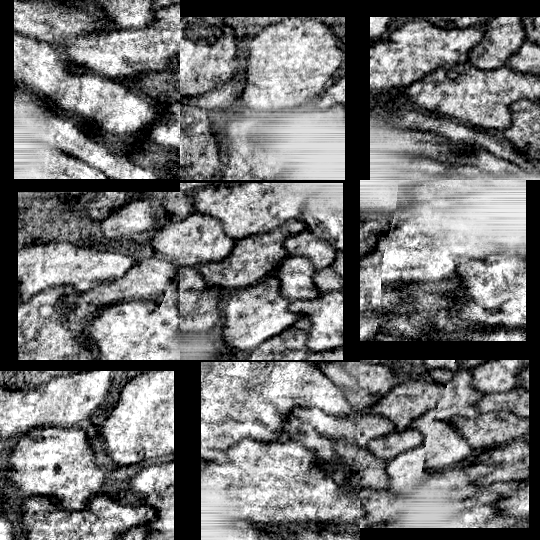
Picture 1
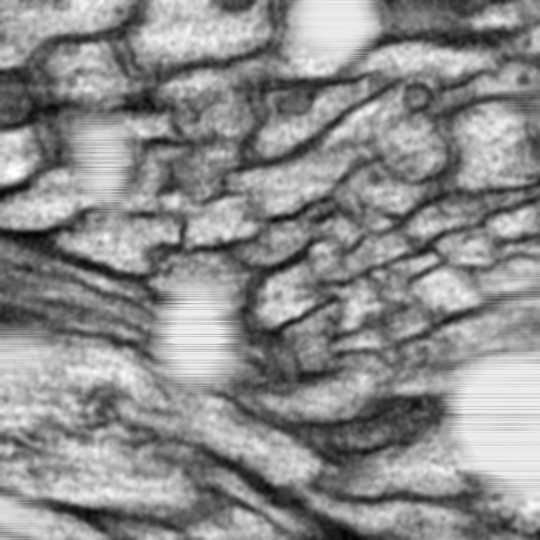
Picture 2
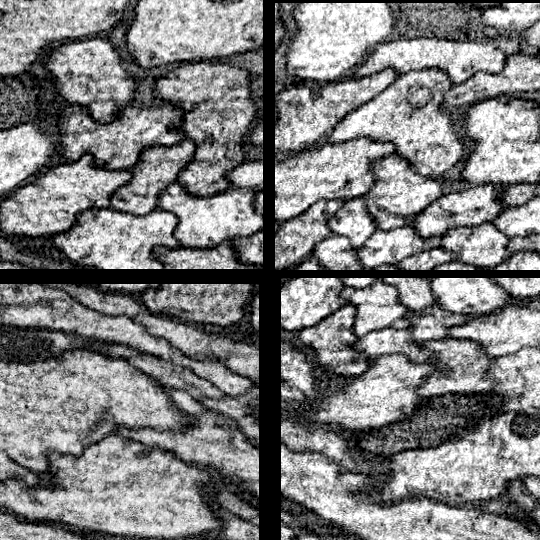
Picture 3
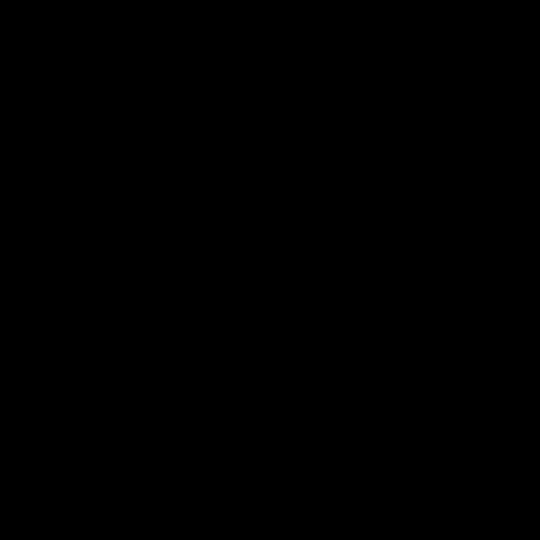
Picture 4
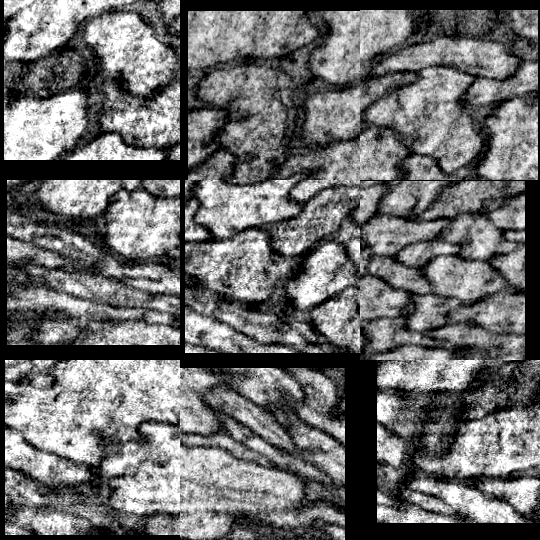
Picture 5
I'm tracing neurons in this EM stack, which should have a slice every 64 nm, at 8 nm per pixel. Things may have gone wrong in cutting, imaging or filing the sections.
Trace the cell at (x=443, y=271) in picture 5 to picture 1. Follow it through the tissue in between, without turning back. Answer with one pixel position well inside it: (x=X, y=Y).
(x=435, y=445)

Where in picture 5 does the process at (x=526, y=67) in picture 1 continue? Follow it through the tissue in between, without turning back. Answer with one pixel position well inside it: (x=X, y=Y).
(x=227, y=209)

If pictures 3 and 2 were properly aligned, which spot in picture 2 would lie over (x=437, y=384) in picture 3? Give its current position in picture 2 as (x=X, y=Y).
(x=424, y=379)

